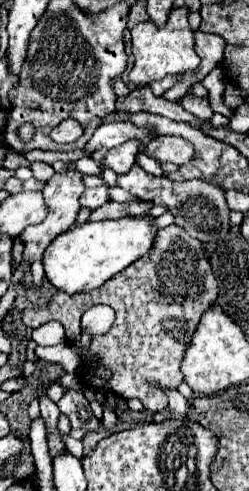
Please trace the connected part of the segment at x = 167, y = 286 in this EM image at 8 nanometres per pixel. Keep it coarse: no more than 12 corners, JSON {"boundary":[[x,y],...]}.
{"boundary":[[172,224],[96,292],[26,308],[76,344],[82,314],[116,320],[90,348],[96,388],[168,406],[218,284],[200,240]]}

